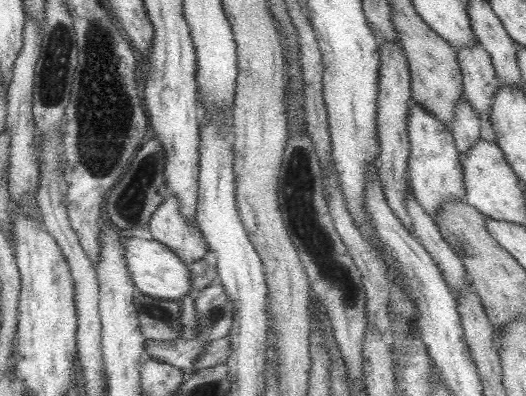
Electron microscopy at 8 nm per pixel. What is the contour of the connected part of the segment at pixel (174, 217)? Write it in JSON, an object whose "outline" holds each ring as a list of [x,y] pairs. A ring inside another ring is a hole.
{"outline":[[[170,193],[151,214],[146,236],[163,243],[187,267],[202,259],[207,251],[198,228],[182,217],[177,199]]]}

